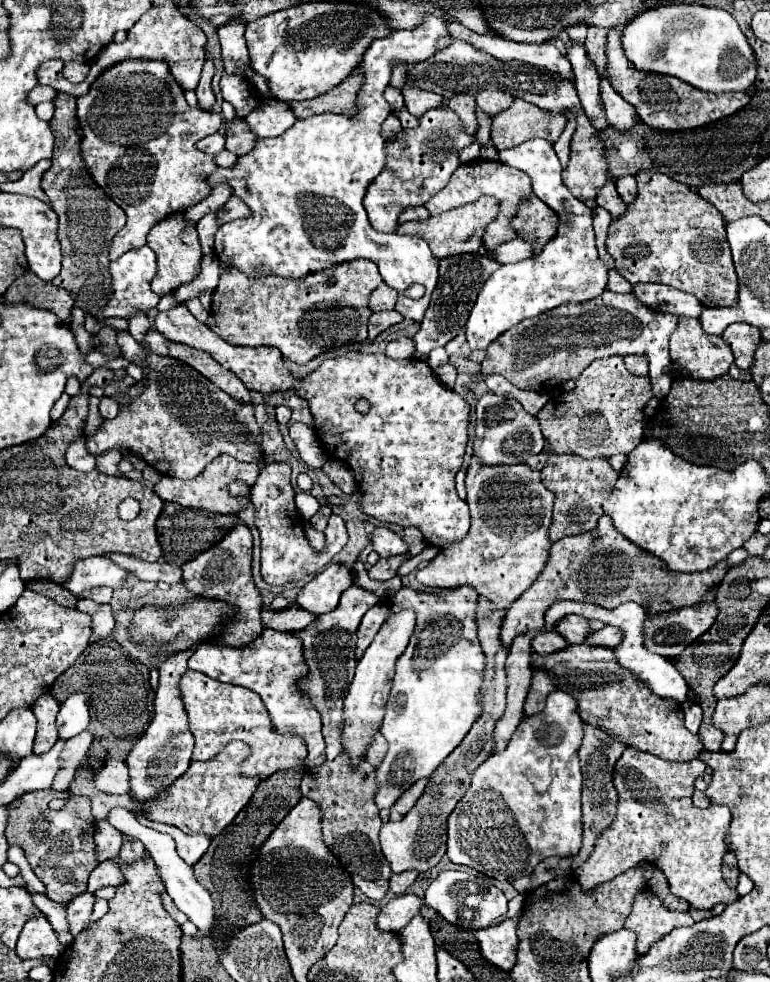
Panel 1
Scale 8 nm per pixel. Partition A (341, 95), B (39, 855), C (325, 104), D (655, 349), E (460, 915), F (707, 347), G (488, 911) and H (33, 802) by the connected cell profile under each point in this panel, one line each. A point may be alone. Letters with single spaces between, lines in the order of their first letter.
A C
B H
D
E G
F

